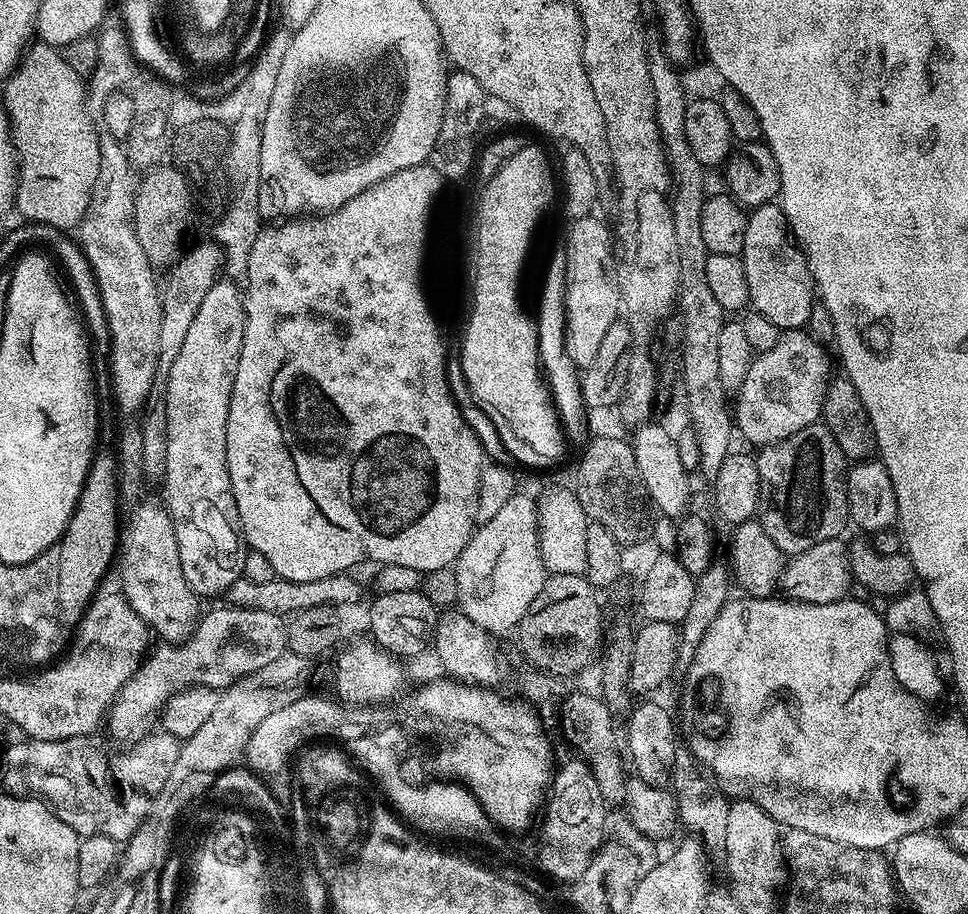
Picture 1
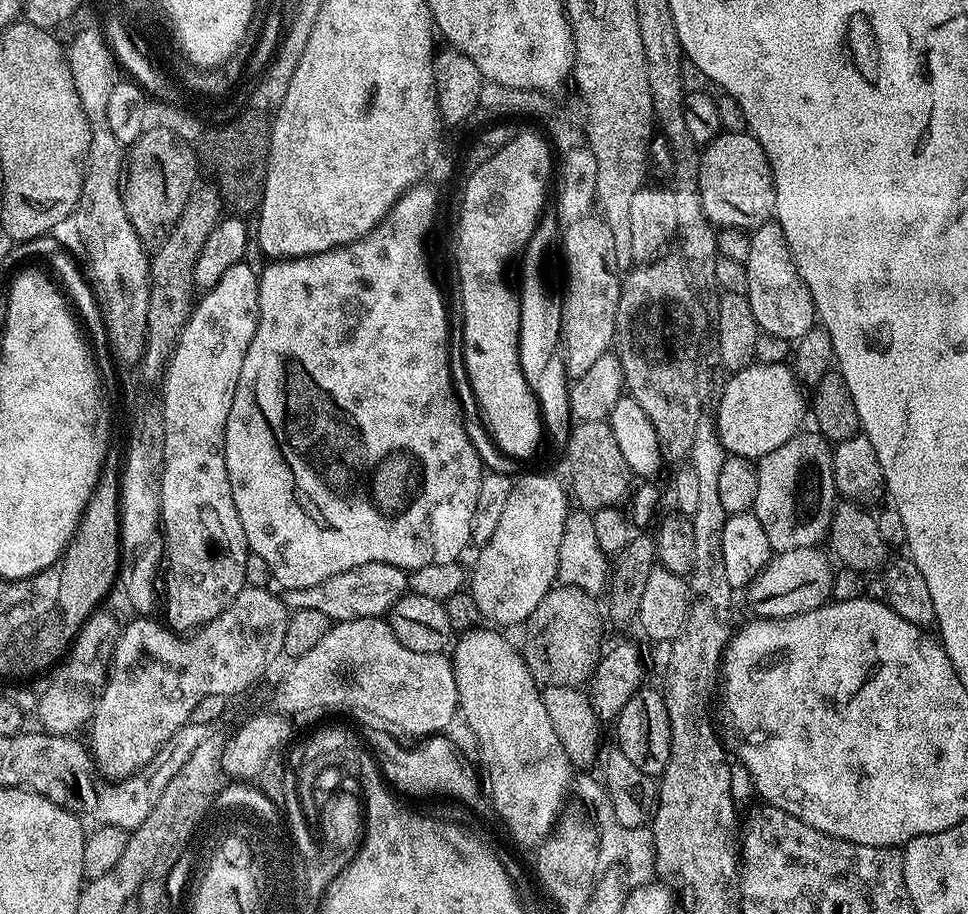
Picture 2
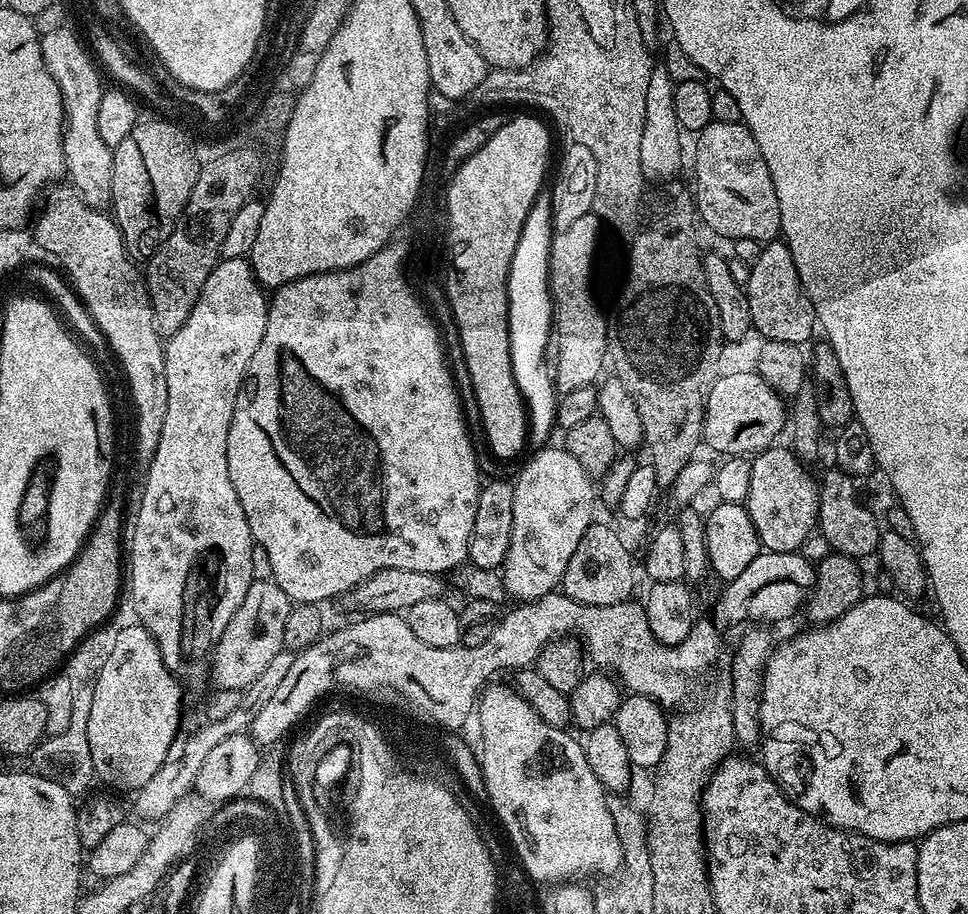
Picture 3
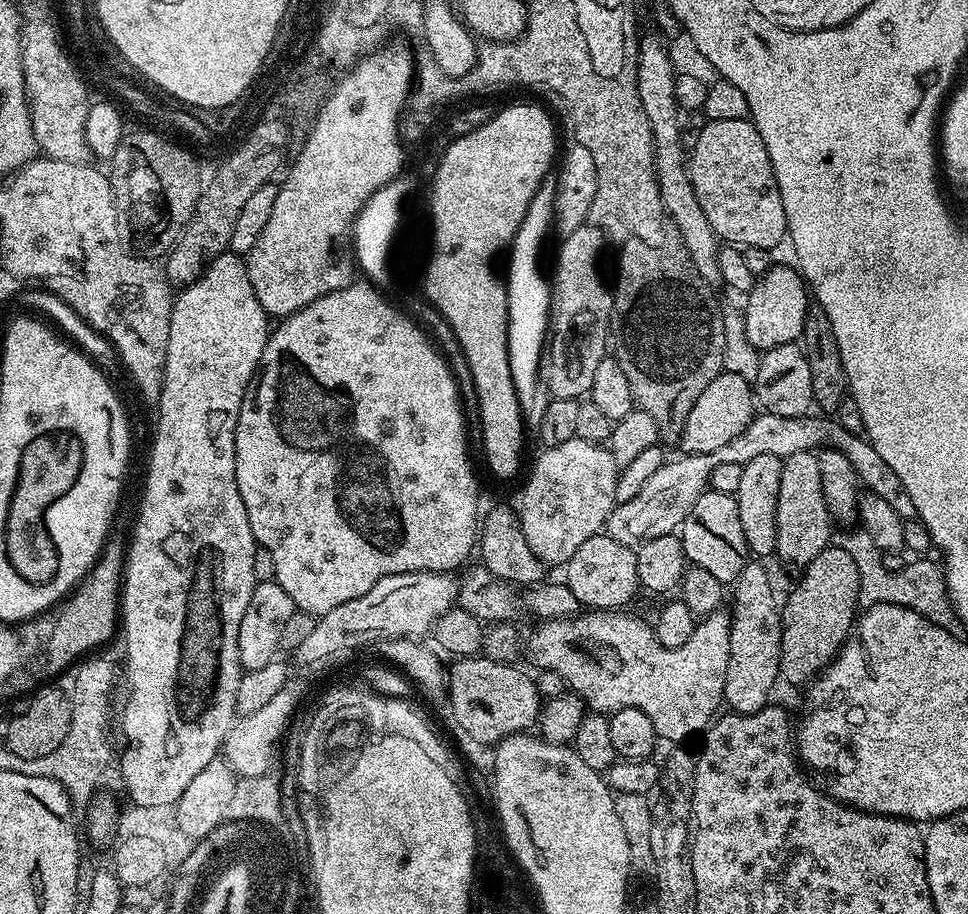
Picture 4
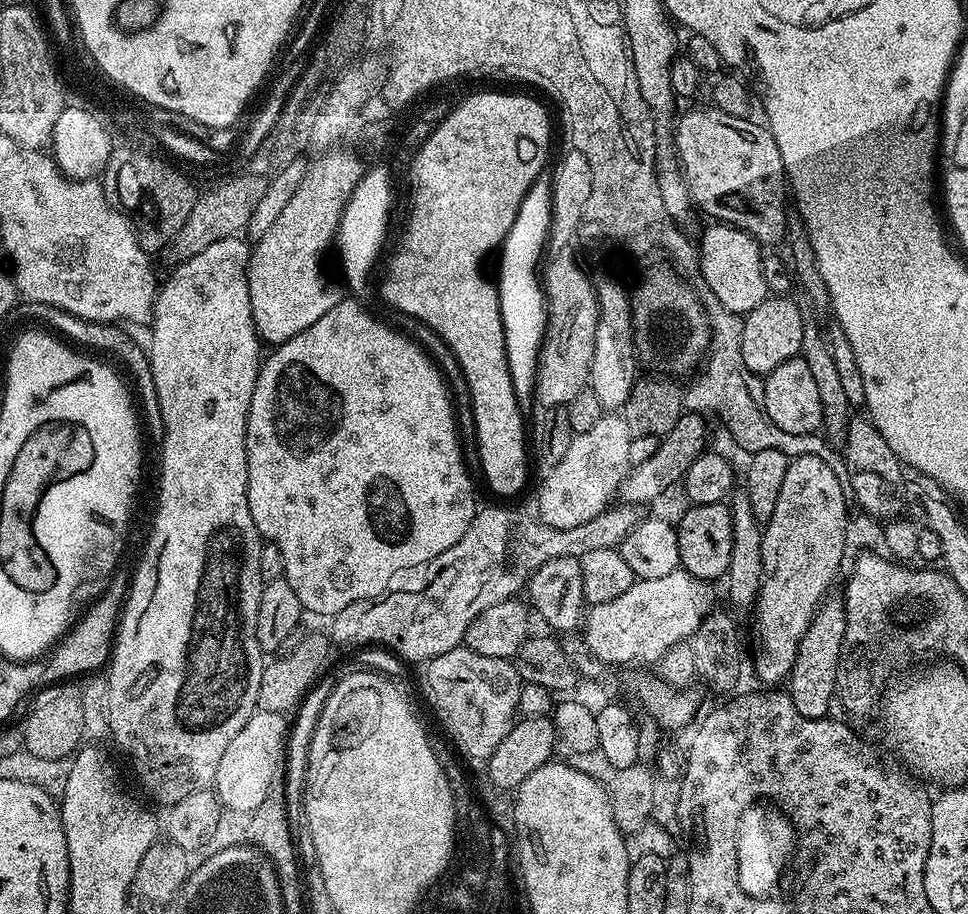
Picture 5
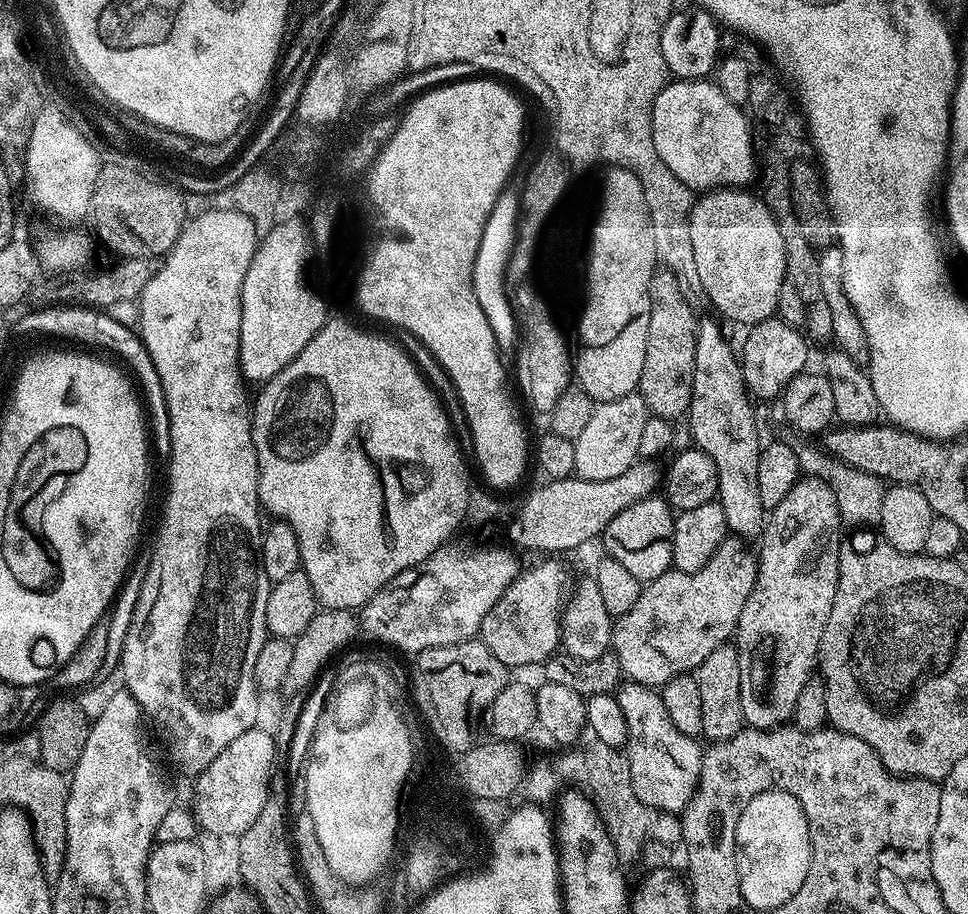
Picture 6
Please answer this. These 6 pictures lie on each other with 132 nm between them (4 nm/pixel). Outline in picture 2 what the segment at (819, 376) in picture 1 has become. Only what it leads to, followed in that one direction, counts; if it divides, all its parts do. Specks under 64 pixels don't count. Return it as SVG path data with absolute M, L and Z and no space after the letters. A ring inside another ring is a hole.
M753 362L727 378L720 405L714 411L716 432L725 453L758 462L801 431L804 416L806 420L806 392L787 363Z

